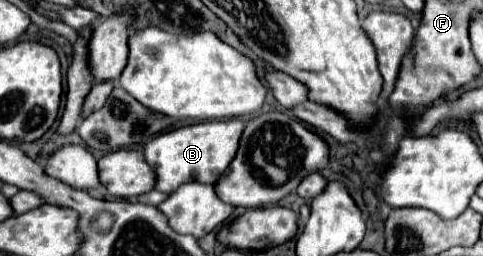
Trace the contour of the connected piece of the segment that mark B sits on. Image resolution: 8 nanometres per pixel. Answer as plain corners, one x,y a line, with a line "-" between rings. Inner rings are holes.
240,119
208,121
162,133
150,143
146,143
144,157
148,165
152,165
152,169
156,171
156,189
162,193
172,193
188,181
216,183
236,157
242,131
244,123

